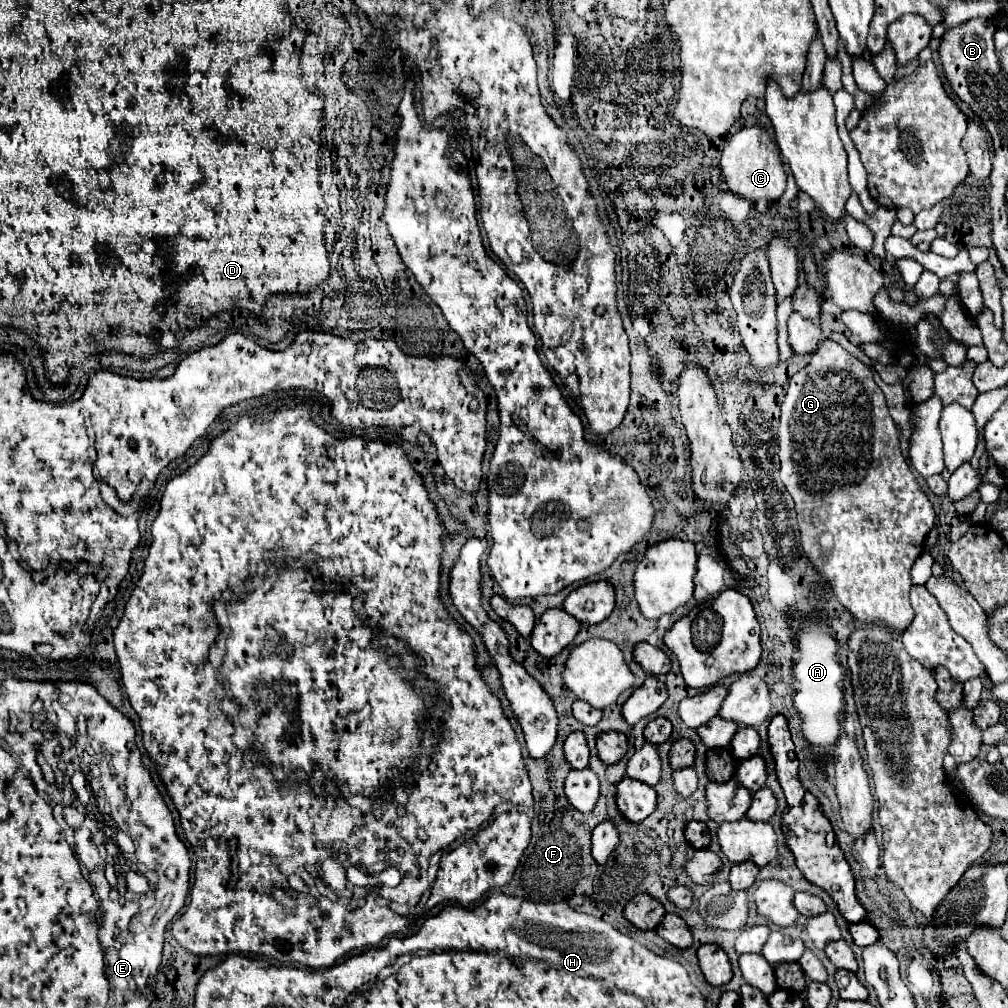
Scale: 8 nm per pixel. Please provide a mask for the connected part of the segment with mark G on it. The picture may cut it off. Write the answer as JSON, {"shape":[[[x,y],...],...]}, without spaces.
{"shape":[[[823,340],[819,344],[819,348],[815,350],[811,362],[789,380],[789,390],[787,390],[787,396],[781,404],[777,442],[779,442],[779,462],[781,462],[779,478],[785,486],[785,490],[791,494],[793,502],[795,502],[795,512],[797,512],[797,522],[799,522],[799,532],[801,532],[801,546],[805,550],[805,556],[811,560],[811,564],[817,570],[817,574],[821,576],[821,580],[831,586],[831,590],[833,590],[835,598],[841,602],[841,606],[847,612],[851,612],[851,616],[855,620],[859,620],[859,622],[877,622],[877,624],[887,626],[895,634],[903,634],[905,628],[913,620],[913,608],[909,604],[909,588],[911,588],[909,570],[911,570],[913,562],[923,552],[923,542],[925,542],[925,536],[929,534],[929,530],[933,528],[935,512],[933,512],[931,502],[927,500],[925,492],[919,488],[915,476],[911,474],[911,470],[909,470],[909,466],[907,466],[907,462],[901,454],[899,432],[895,428],[893,418],[889,416],[885,396],[873,380],[873,372],[861,360],[851,356],[837,342]]]}

